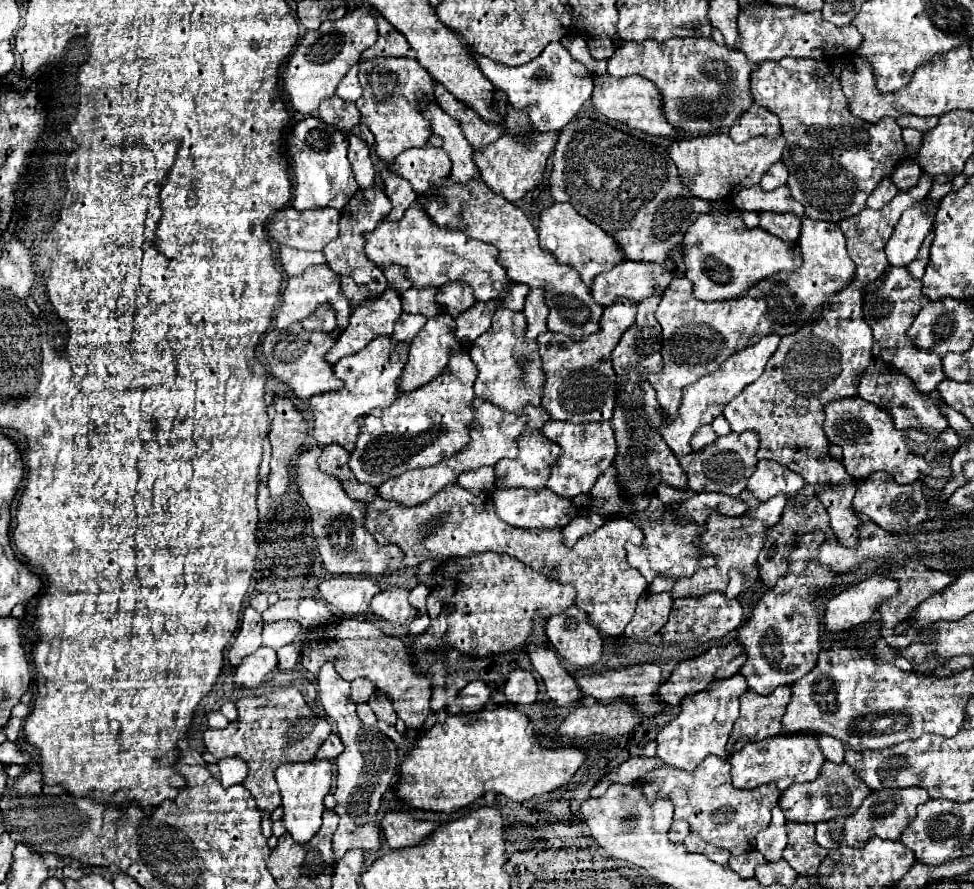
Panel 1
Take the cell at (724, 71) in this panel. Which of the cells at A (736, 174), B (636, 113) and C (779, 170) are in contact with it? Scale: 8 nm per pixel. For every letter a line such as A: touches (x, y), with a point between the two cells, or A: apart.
A: touches (708, 133)
B: touches (656, 92)
C: apart

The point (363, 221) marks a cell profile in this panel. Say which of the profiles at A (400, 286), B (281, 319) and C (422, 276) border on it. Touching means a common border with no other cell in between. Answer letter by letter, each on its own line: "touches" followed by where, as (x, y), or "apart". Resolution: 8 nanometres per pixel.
A: touches (384, 276)
B: touches (331, 269)
C: touches (363, 245)

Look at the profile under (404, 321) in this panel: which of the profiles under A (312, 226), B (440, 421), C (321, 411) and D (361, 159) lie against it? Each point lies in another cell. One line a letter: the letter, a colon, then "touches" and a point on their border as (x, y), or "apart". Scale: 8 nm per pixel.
A: apart
B: apart
C: touches (392, 341)
D: apart

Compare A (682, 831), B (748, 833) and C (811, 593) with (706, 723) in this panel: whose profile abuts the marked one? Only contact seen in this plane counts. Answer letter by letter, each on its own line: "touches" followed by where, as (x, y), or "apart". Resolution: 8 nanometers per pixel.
A: apart
B: touches (698, 765)
C: touches (745, 679)

